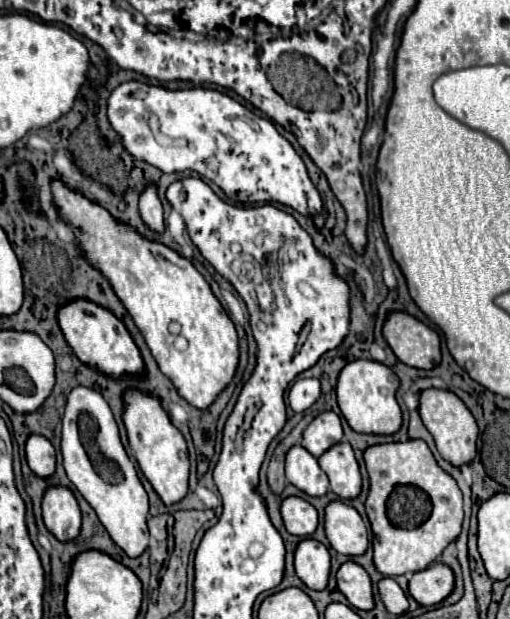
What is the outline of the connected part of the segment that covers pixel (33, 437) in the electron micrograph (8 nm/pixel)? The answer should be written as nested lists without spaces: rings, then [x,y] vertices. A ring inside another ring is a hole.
[[[30,434],[26,440],[26,462],[34,474],[50,476],[56,468],[56,452],[50,440],[42,434]]]

